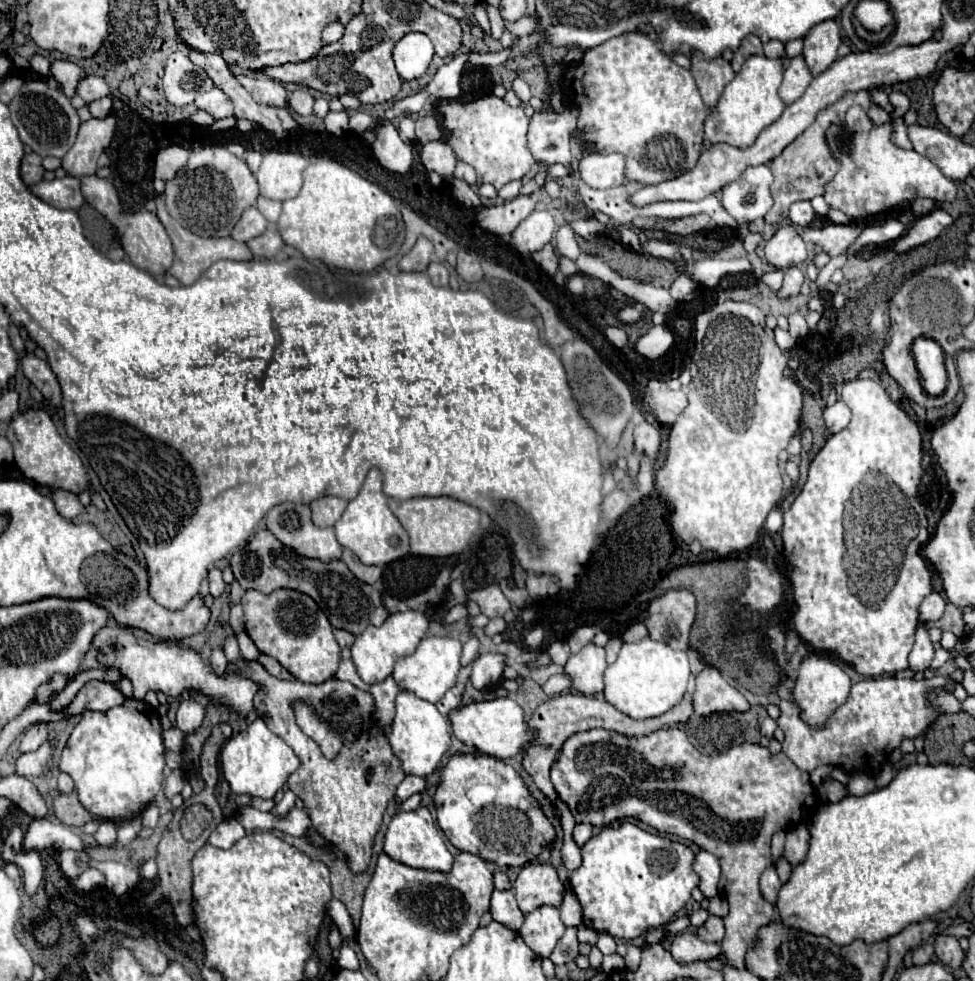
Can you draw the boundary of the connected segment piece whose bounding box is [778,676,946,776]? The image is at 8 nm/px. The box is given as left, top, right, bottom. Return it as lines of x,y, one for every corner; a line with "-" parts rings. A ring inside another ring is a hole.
882,676
882,678
864,678
852,684
850,698
842,704
834,716
830,716
826,728
812,730
802,720
794,706
794,702
782,700
780,710
782,716
778,718
778,726
784,730
786,738
782,744
782,752
800,768
808,770
818,766
836,766
848,774
880,774
882,764
888,760
890,752
900,748
904,738
916,740
924,736
928,726
942,714
938,706
930,704
932,690
946,690
946,678
932,676
932,678
896,678
896,676

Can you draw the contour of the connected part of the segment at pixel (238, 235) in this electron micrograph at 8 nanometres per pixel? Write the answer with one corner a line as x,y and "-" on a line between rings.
248,208
242,218
238,220
238,224
234,226
234,232
232,232
232,238
238,240
238,242
248,242
252,238
258,238
264,234
268,222
266,218
256,210
256,208

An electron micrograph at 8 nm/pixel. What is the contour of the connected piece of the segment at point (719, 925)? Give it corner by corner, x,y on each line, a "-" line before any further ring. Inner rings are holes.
708,916
708,920
698,928
698,938
704,942
720,944
724,938
724,920
718,916

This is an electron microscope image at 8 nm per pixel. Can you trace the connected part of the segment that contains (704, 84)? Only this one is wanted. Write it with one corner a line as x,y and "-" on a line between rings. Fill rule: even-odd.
692,50
690,52
690,72
698,84
698,90
702,94
702,100
708,108
714,108
718,102
718,96
722,94
724,86
736,76
730,62
722,56
706,60
702,52

